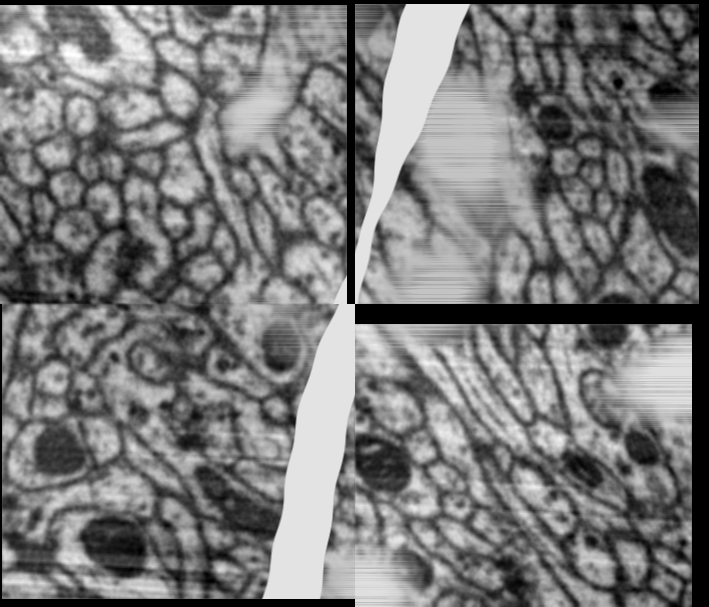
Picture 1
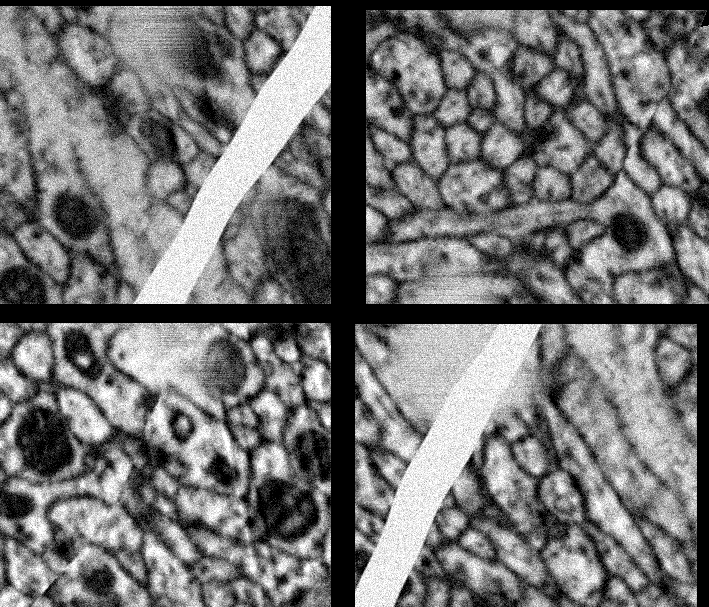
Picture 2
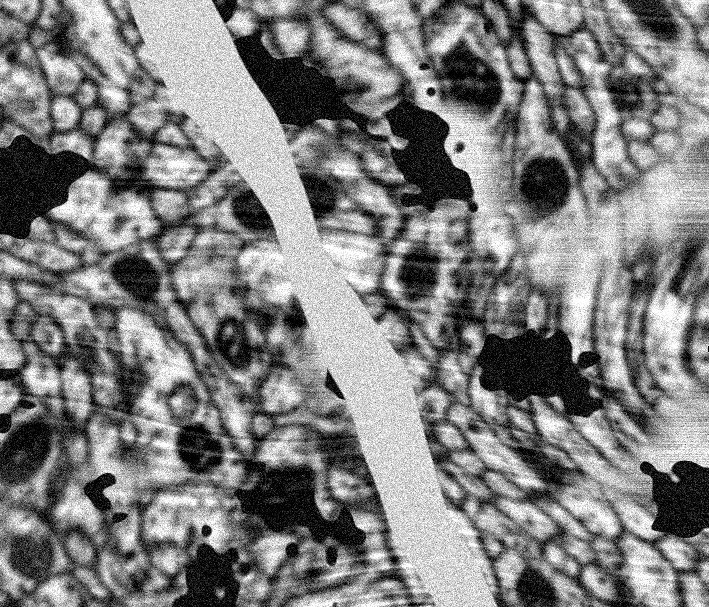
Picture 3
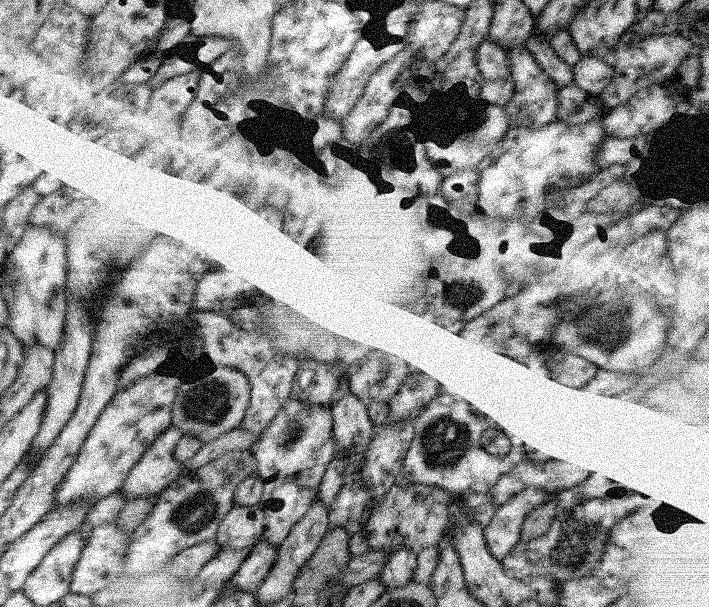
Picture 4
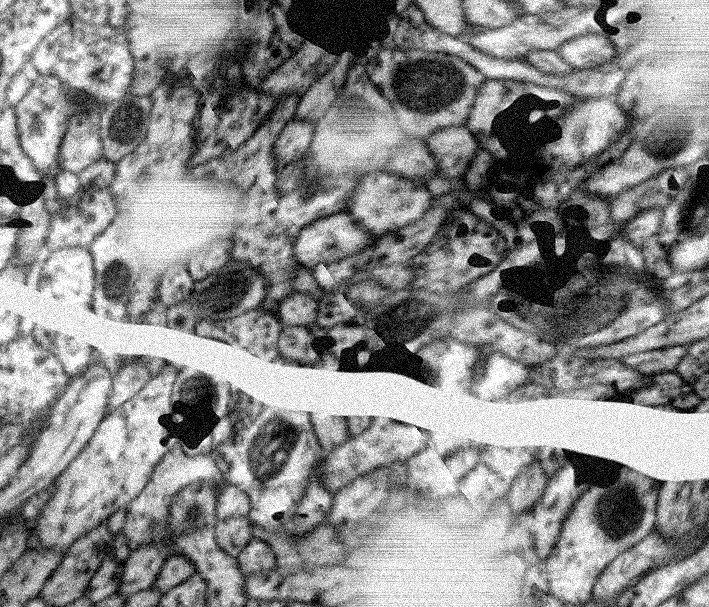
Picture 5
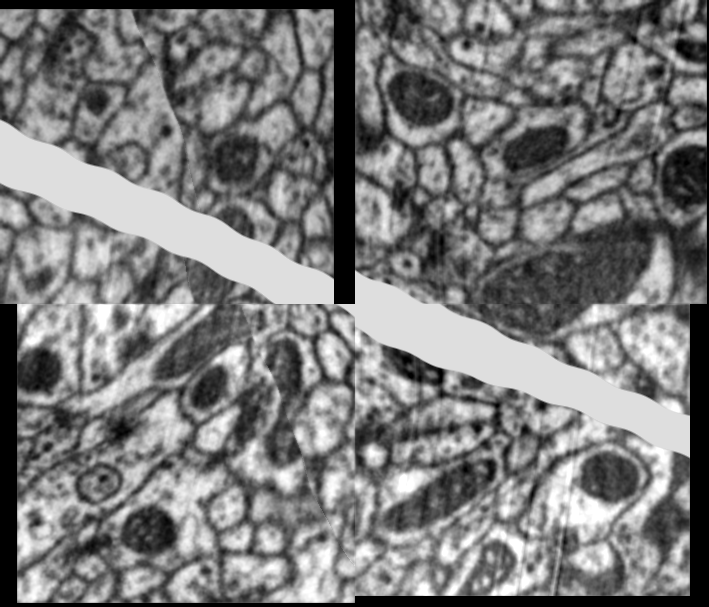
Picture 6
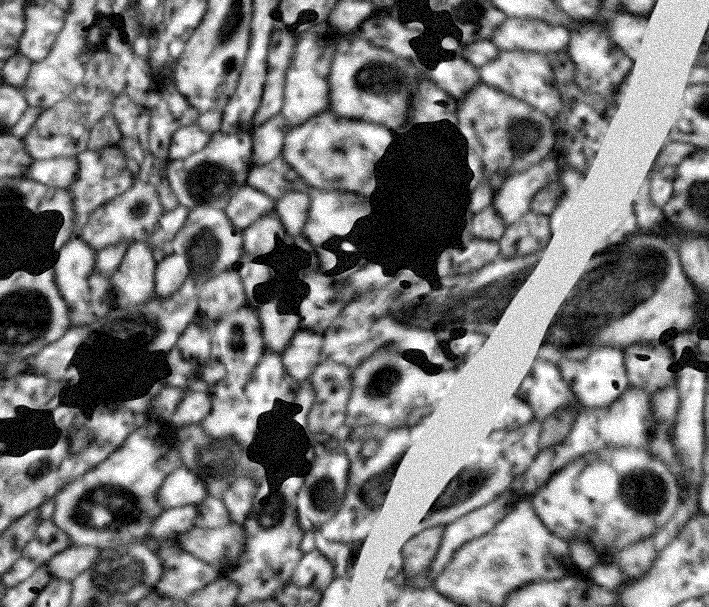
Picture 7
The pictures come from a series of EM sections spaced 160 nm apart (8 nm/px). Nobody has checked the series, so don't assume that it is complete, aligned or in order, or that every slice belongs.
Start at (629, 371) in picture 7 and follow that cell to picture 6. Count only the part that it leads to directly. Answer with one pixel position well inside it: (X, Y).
(663, 346)

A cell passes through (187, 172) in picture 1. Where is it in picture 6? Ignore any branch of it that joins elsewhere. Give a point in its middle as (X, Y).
(419, 107)

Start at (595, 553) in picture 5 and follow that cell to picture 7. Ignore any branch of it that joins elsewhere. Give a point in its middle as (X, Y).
(603, 501)

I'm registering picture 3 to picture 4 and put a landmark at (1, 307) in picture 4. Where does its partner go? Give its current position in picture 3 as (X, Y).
(708, 268)

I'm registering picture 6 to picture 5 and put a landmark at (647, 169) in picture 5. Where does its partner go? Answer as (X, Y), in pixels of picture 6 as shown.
(635, 154)

